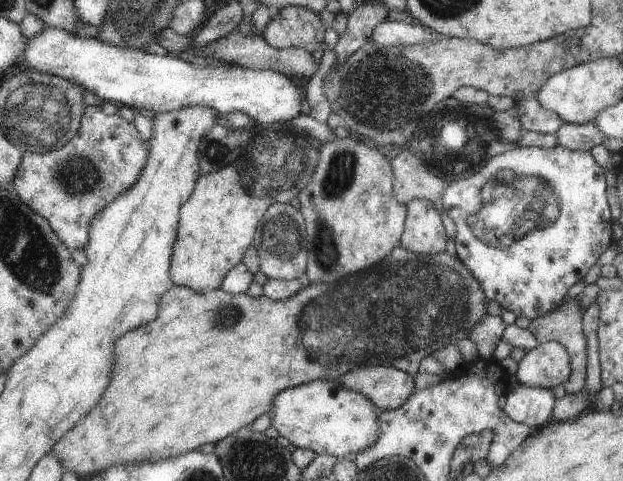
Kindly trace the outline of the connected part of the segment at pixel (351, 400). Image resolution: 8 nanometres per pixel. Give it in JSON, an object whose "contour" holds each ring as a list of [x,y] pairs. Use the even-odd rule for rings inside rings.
{"contour":[[[313,380],[276,393],[267,412],[273,427],[296,448],[336,458],[358,453],[376,441],[374,405],[362,393],[348,391],[332,380]]]}

